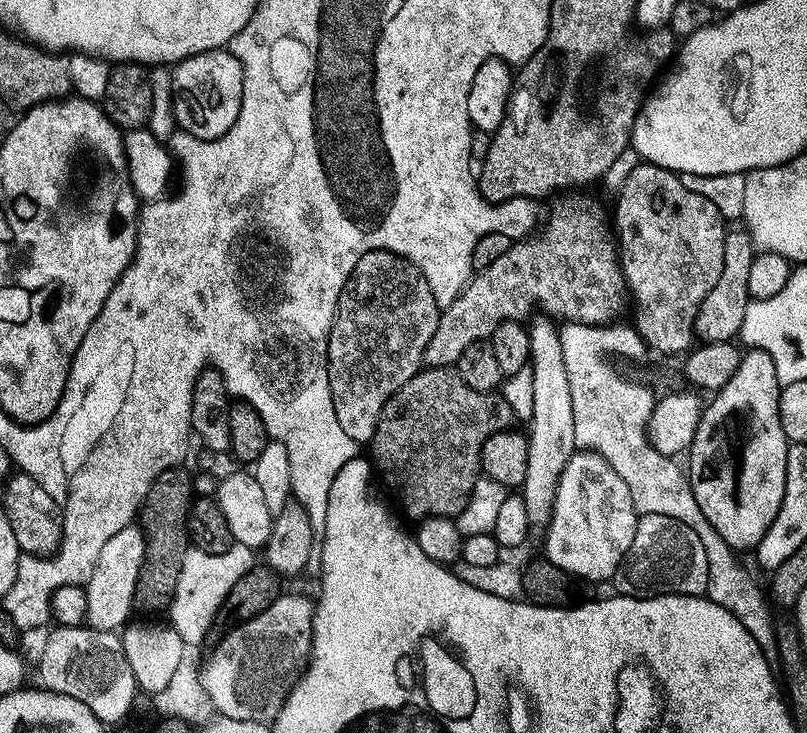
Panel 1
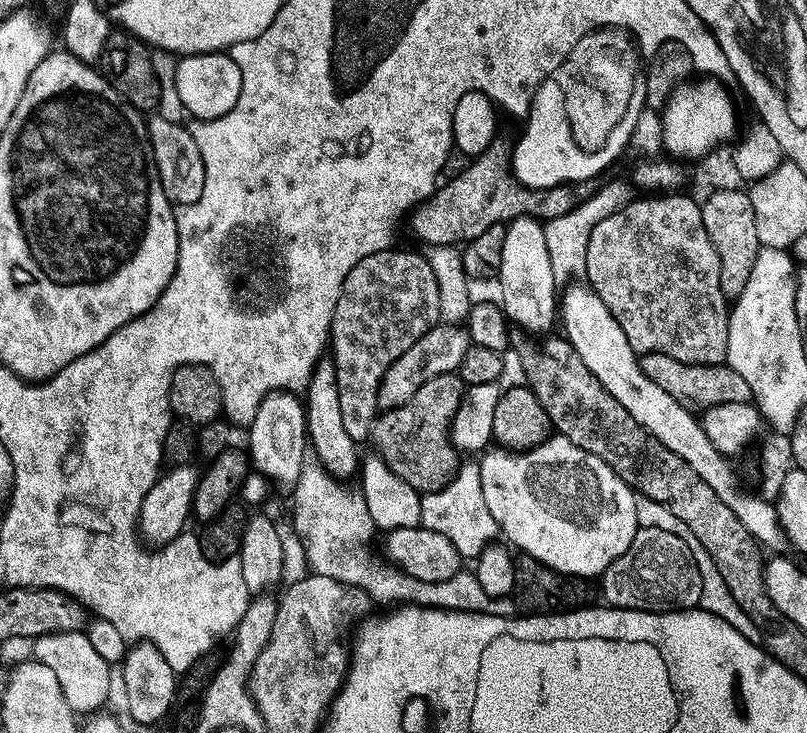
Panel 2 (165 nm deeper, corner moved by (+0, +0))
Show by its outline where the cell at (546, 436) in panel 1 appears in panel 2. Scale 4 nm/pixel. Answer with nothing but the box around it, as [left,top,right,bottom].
[499,216,558,334]

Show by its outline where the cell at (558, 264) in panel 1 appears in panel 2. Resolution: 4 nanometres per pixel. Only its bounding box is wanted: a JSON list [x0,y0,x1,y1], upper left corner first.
[378,322,472,410]

